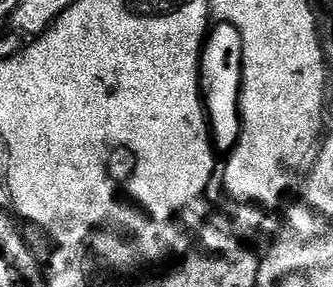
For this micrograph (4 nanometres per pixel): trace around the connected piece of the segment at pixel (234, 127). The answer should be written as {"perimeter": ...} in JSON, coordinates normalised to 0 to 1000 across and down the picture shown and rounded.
{"perimeter":[[[622,70],[613,84],[613,111],[601,111],[601,167],[589,167],[589,362],[601,362],[601,418],[613,418],[613,488],[625,488],[625,544],[637,544],[637,589],[652,606],[667,606],[691,582],[694,547],[718,516],[718,484],[727,481],[727,439],[721,432],[721,362],[703,348],[709,293],[715,293],[715,209],[721,188],[721,132],[697,105],[691,77]]]}

